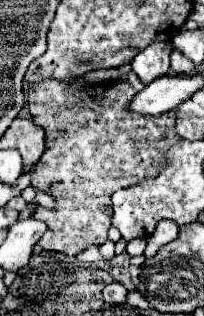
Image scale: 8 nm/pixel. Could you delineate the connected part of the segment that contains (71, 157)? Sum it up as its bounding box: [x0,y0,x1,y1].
[29,79,181,255]

